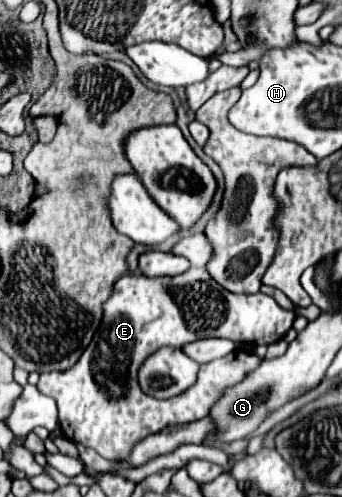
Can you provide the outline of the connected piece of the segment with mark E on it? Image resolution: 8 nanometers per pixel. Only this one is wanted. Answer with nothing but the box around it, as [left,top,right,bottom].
[37,267,297,459]

